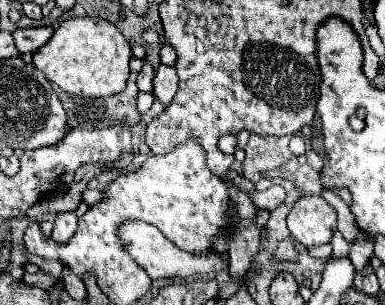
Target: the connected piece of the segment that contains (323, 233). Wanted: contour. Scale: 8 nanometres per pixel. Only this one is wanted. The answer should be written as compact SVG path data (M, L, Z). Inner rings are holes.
M322 195L300 197L288 215L288 229L304 247L330 243L336 231L336 211Z

